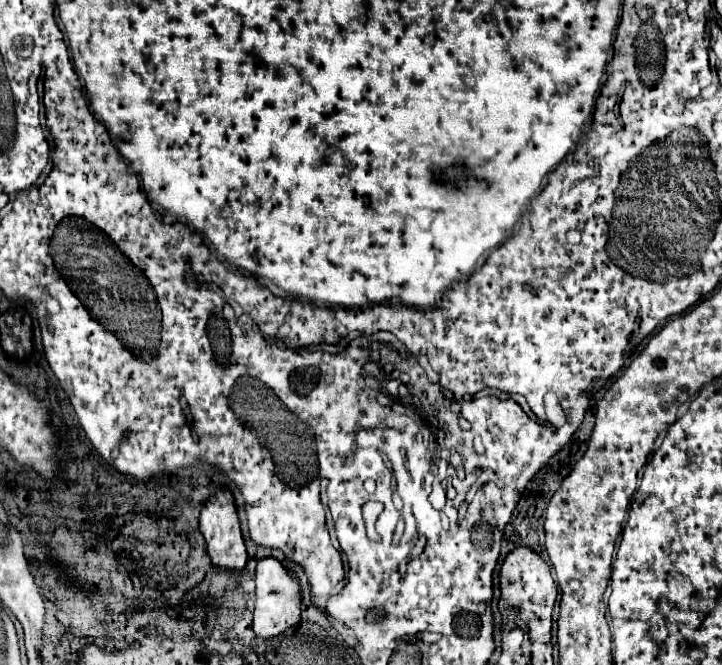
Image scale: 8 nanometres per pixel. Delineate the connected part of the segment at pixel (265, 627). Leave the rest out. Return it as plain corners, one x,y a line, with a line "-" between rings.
265,557
265,559
257,561
255,583
257,583
257,591
255,591
257,601
255,601
253,631
259,639
273,639
273,637
281,635
283,631
287,631
289,627
299,623
299,619
301,619
299,583
289,577
289,573
283,569
283,565
277,559

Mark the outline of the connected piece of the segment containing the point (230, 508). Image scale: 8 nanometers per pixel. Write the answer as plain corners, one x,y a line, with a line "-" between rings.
219,491
215,493
215,497
211,497
201,515
199,515
199,531
205,537
207,543
207,555
209,561
215,569
237,569
243,571
247,565
247,551
245,551
245,543
241,537
241,527
239,527
239,519
237,519
237,509
235,509
235,501
233,495
227,491

